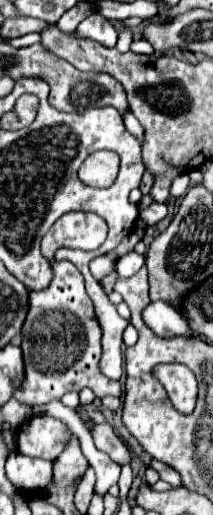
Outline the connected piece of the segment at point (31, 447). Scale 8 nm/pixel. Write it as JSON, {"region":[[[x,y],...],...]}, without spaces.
{"region":[[[33,415],[17,431],[17,451],[55,461],[65,445],[69,445],[71,437],[73,433],[61,419],[51,415]]]}

